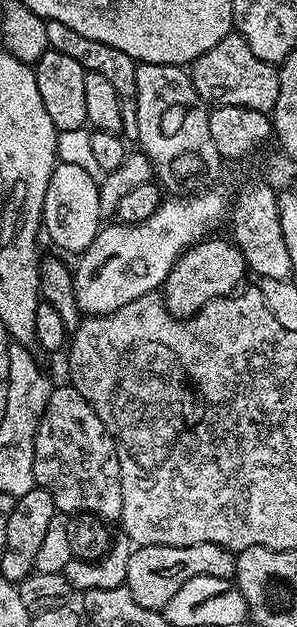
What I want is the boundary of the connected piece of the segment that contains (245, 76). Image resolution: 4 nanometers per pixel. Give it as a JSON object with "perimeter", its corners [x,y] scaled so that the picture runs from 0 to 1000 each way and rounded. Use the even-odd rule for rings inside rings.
{"perimeter":[[[791,53],[747,59],[721,78],[694,78],[694,85],[646,96],[640,118],[653,142],[714,171],[801,167],[815,174],[869,174],[909,180],[936,161],[939,112],[919,102],[855,91],[835,67]]]}

